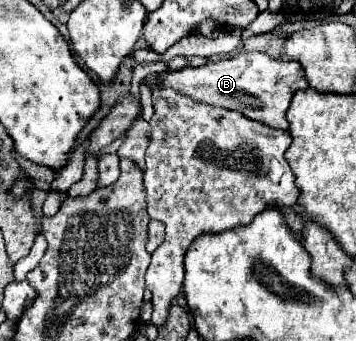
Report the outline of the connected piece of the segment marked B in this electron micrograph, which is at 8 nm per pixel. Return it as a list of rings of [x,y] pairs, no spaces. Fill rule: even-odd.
[[[239,52],[233,58],[221,58],[197,68],[167,70],[157,74],[157,84],[153,90],[171,88],[177,94],[189,96],[197,102],[207,102],[227,110],[237,110],[251,120],[265,122],[275,128],[287,130],[289,122],[285,112],[297,90],[307,88],[307,78],[299,62],[295,60],[277,60],[263,52]]]

